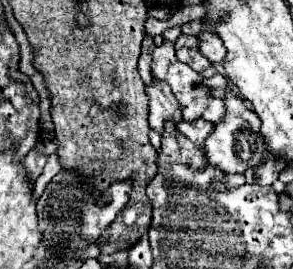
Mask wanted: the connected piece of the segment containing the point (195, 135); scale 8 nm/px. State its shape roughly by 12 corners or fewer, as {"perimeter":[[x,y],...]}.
{"perimeter":[[204,119],[192,123],[180,121],[180,133],[184,133],[198,147],[212,133],[212,123]]}

